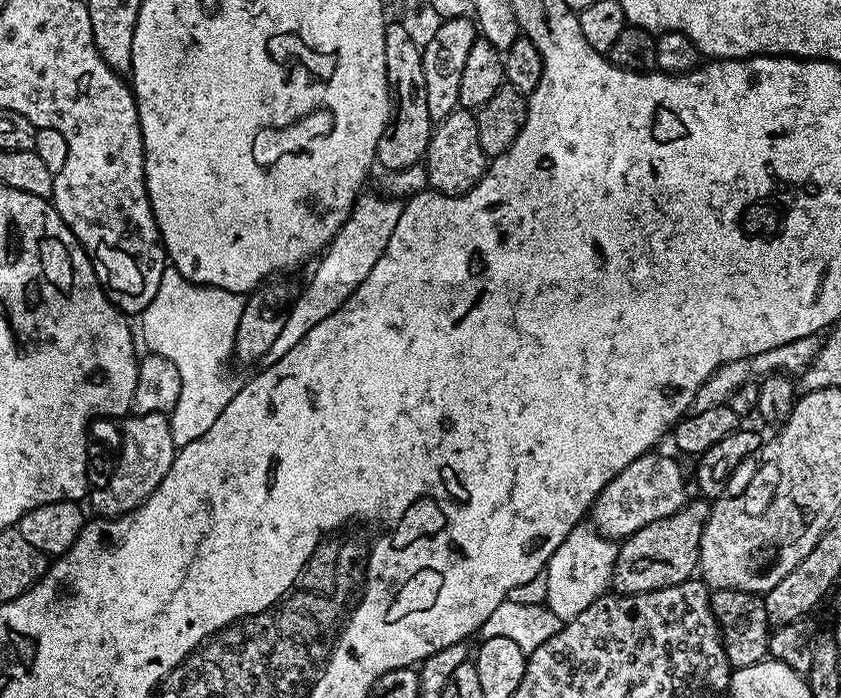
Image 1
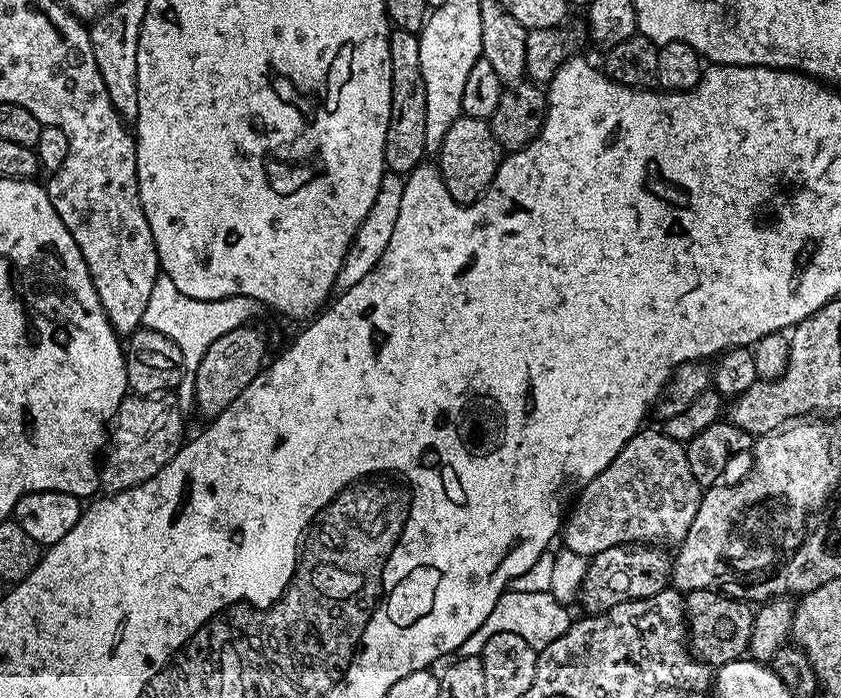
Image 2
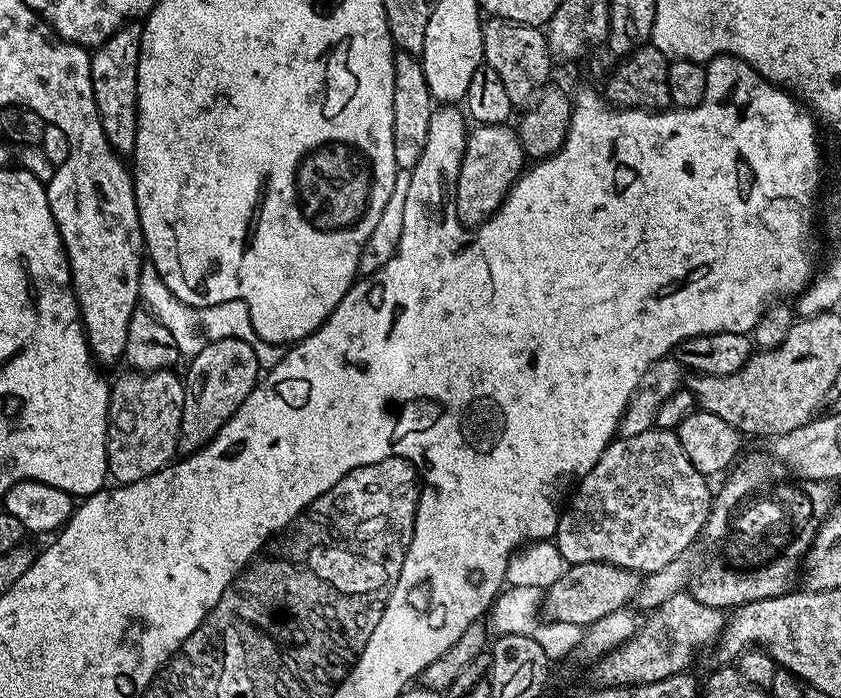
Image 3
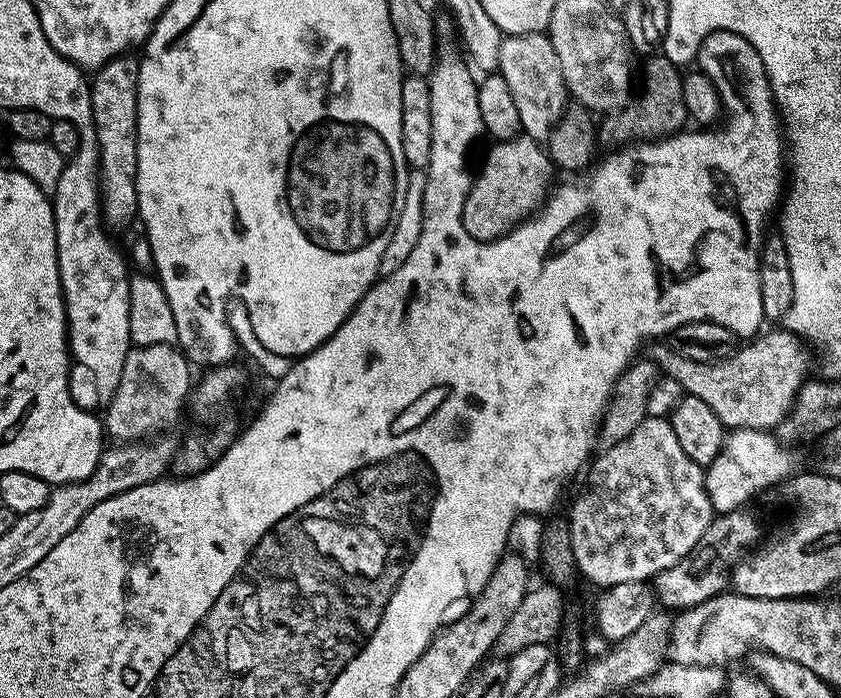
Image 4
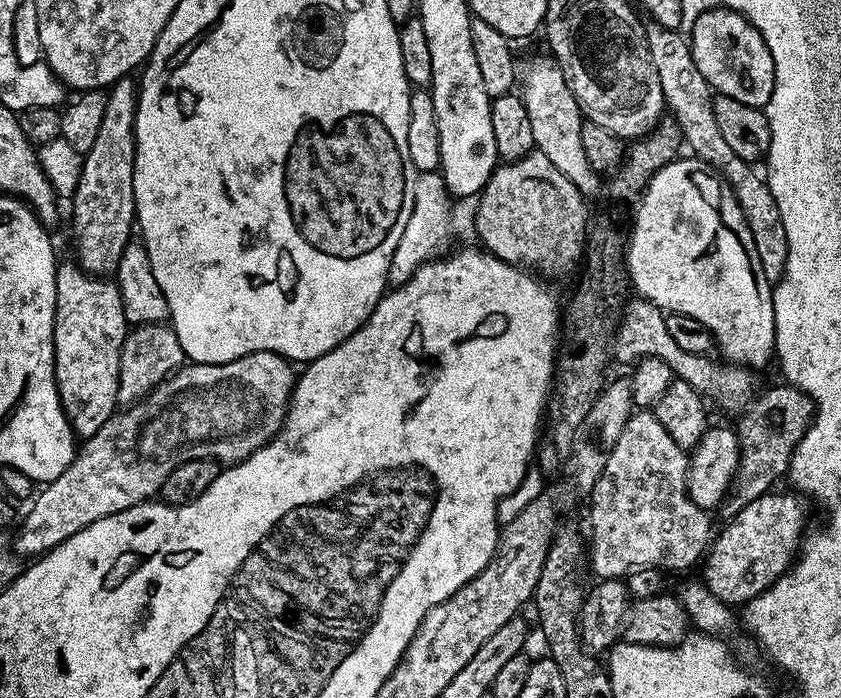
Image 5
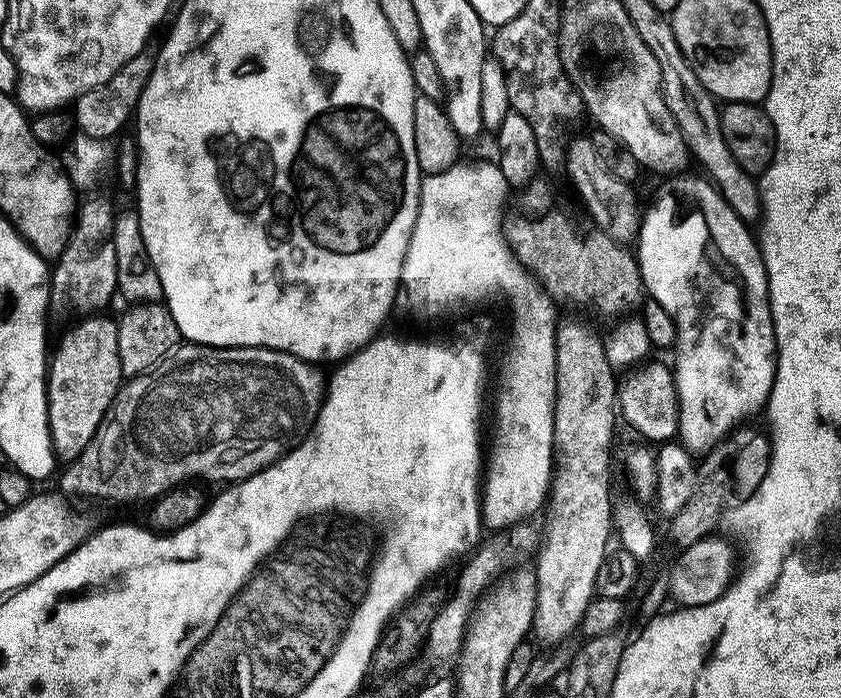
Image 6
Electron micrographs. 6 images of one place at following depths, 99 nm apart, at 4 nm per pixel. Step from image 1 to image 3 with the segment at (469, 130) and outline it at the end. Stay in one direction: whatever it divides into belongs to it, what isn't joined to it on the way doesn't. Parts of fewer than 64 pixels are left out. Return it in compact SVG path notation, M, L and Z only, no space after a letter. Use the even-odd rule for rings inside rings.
M481 124L469 131L455 193L455 214L465 229L479 228L489 216L500 209L500 204L525 168L524 148L520 144L520 133L515 127L508 124Z

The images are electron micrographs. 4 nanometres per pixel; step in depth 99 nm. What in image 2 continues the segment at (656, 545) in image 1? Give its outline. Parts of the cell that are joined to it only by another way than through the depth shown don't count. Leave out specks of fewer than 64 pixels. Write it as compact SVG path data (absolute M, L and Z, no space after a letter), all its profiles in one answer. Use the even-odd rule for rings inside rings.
M637 543L602 550L588 563L586 578L581 588L580 603L589 615L604 613L621 605L622 602L653 597L662 589L669 587L672 575L673 559L664 553L661 547Z

